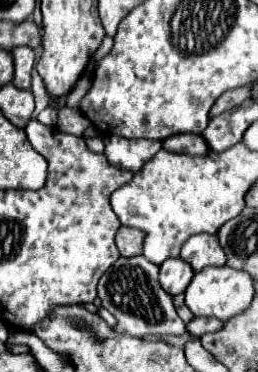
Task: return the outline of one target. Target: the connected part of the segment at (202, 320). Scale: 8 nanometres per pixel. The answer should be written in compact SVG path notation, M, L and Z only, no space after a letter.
M195 317L191 323L187 323L187 331L193 337L203 337L205 333L215 333L223 327L223 321L217 321L213 317Z

